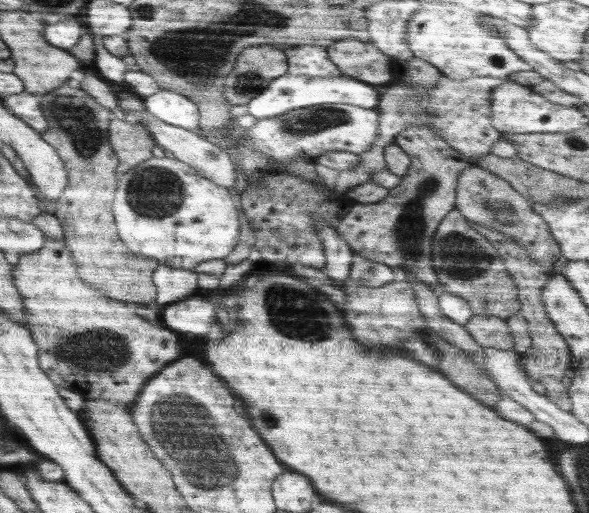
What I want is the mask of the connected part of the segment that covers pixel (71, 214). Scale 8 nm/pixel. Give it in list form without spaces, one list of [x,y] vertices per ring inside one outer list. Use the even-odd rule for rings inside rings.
[[[64,84],[47,92],[40,98],[40,109],[46,116],[48,128],[41,133],[41,137],[59,154],[68,173],[68,182],[62,196],[55,202],[54,216],[58,218],[63,233],[66,236],[66,246],[74,254],[74,262],[78,268],[78,274],[82,280],[92,284],[92,288],[98,288],[106,292],[106,296],[122,302],[134,302],[134,304],[148,304],[156,300],[156,286],[152,282],[152,274],[158,266],[158,260],[150,260],[144,256],[130,254],[122,240],[116,234],[116,222],[112,216],[112,200],[117,189],[119,176],[117,169],[119,158],[116,156],[109,139],[109,124],[113,114],[106,108],[102,108],[92,95],[81,88],[72,88]]]

